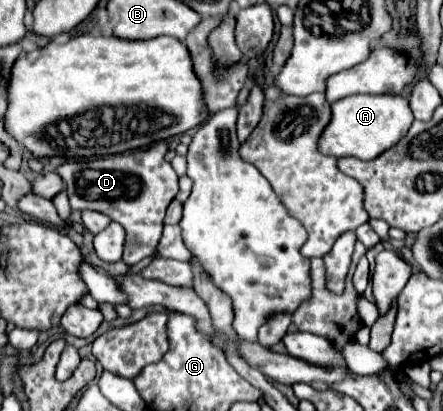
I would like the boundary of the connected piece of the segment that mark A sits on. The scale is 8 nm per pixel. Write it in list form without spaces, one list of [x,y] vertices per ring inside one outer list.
[[[349,95],[331,105],[333,117],[319,139],[319,151],[335,157],[359,157],[373,159],[393,147],[411,127],[413,113],[409,99],[403,95]]]

